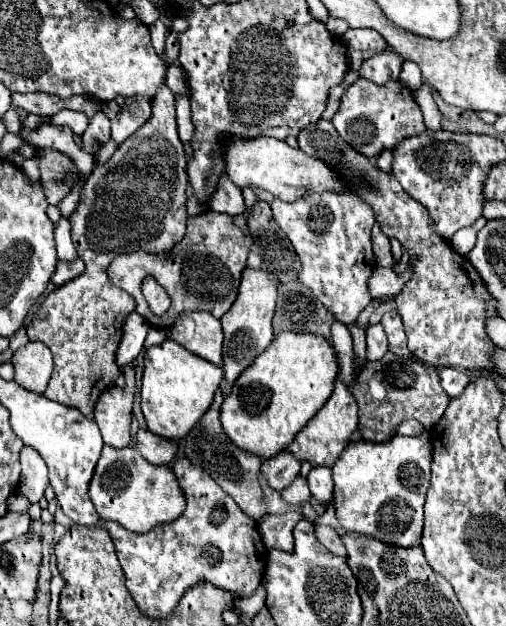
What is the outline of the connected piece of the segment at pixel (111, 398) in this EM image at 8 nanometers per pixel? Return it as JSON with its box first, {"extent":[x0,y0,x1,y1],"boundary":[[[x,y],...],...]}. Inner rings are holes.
{"extent":[95,387,133,447],"boundary":[[[111,387],[101,393],[95,407],[95,423],[103,443],[111,447],[127,447],[131,441],[133,389]]]}

